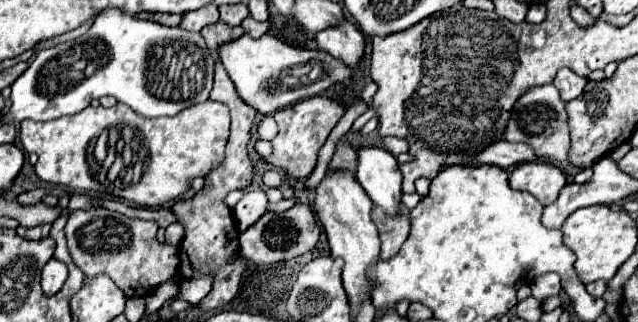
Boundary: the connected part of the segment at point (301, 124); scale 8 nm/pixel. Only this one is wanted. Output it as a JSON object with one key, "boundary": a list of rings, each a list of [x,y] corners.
{"boundary":[[[321,95],[309,97],[305,101],[299,101],[299,103],[291,105],[291,107],[285,107],[285,109],[275,111],[273,113],[273,119],[279,125],[279,133],[271,139],[273,155],[265,157],[265,163],[283,169],[285,175],[291,177],[291,179],[307,179],[311,175],[311,171],[315,169],[319,149],[327,141],[331,129],[341,119],[343,111],[345,109],[337,101],[327,99],[327,97],[321,97]]]}

